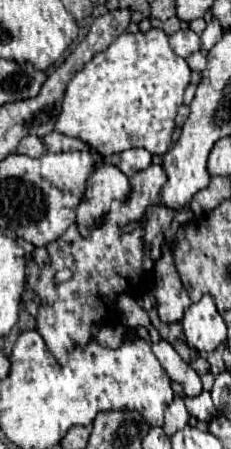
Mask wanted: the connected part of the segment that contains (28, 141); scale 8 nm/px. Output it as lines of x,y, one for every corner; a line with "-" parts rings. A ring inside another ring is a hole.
25,137
21,141
21,145
17,147
17,153
19,155
27,155
27,157
41,157
45,153
45,145
41,143
39,137

